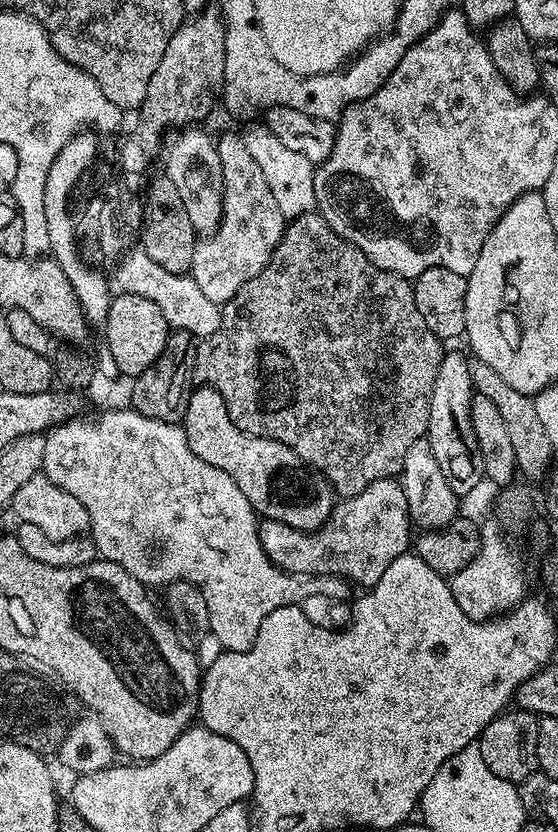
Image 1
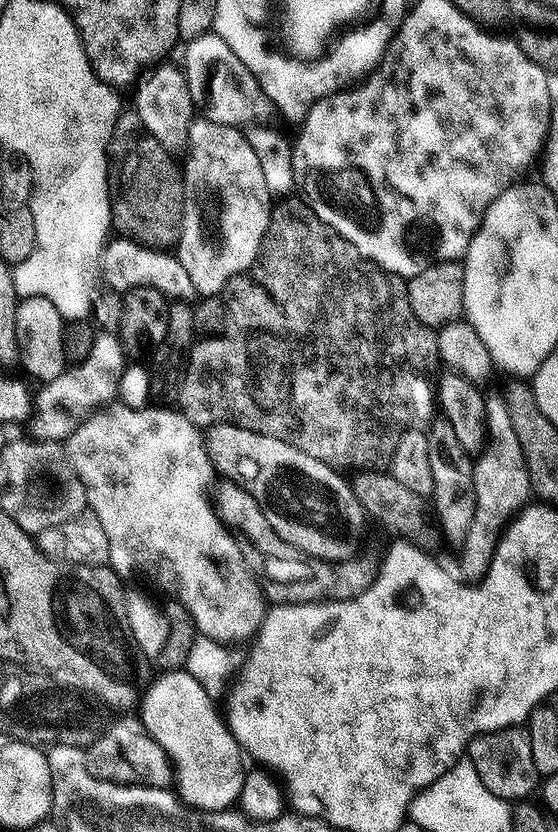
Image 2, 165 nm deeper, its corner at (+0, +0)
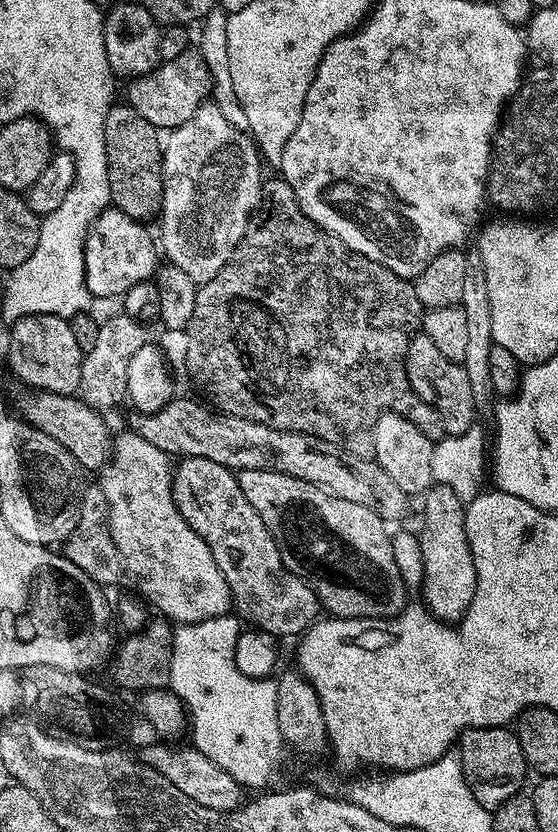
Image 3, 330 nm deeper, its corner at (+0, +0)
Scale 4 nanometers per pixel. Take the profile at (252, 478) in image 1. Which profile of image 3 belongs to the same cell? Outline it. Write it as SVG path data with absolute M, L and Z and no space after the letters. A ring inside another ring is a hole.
M241 468L238 479L246 502L258 510L258 518L266 522L266 530L270 530L280 545L282 562L316 591L321 609L326 610L329 617L342 620L363 616L387 618L405 608L406 585L394 558L389 525L374 510L366 510L366 506L358 506L358 502L346 502L346 498L334 498L326 494L326 490L302 482L302 478L290 478L290 474L278 474L274 470Z

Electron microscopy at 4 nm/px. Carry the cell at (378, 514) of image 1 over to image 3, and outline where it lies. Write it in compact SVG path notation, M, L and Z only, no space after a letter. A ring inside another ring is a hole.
M183 457L172 473L172 497L182 518L210 546L210 554L230 586L235 615L277 638L296 638L307 632L321 615L320 600L316 591L282 562L280 545L266 530L266 522L258 518L258 510L246 502L237 473L210 458Z

